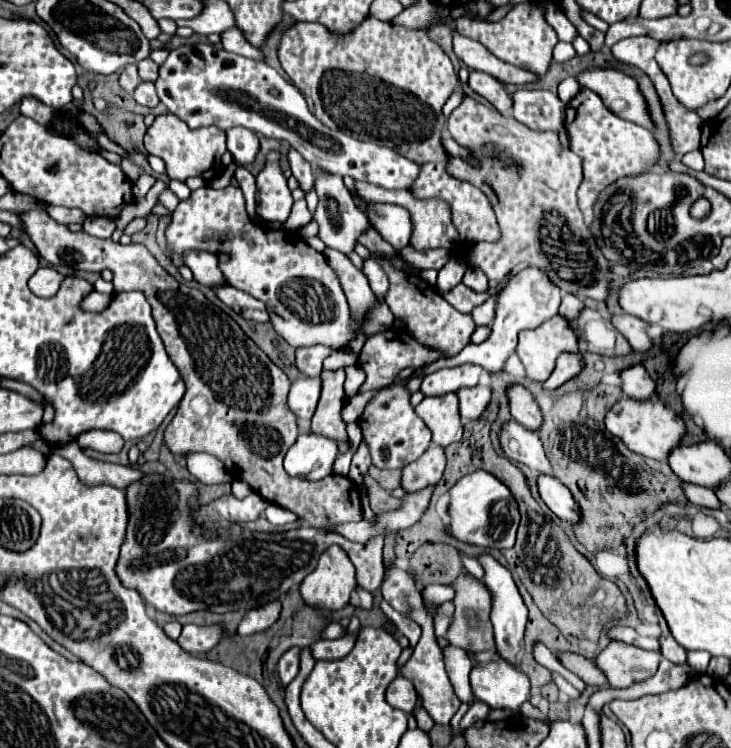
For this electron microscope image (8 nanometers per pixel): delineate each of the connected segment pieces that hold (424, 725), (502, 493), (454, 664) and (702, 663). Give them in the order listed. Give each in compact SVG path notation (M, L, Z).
M417 706L417 708L415 708L415 712L413 712L413 716L417 718L417 724L421 726L421 730L425 730L425 732L429 732L435 724L423 706Z
M475 470L457 482L449 490L449 496L451 496L449 508L453 516L449 522L449 532L455 538L483 548L497 548L497 550L513 548L521 514L515 496L501 480L497 480L497 476L485 470Z
M447 646L443 650L443 654L445 654L447 672L449 672L451 684L455 688L455 694L459 696L461 702L473 700L473 692L471 692L471 684L469 684L469 674L471 674L473 664L471 664L467 652L463 652L461 648L455 648L455 646Z
M689 652L689 656L687 656L687 664L699 672L707 670L709 660L711 660L711 654L707 654L707 652Z

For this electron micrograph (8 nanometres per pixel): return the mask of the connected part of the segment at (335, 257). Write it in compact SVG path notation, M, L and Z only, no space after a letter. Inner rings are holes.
M325 248L325 258L329 260L329 266L337 272L337 278L341 282L341 288L349 300L349 310L353 312L353 340L349 340L349 344L345 344L345 348L339 348L341 352L351 352L353 356L361 354L361 348L367 340L365 332L363 332L363 324L365 324L365 316L369 314L369 308L373 308L373 304L377 304L377 296L373 294L365 274L361 270L357 270L353 266L353 262L331 248Z

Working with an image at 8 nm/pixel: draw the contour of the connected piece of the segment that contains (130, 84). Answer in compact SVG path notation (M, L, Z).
M129 64L129 66L121 72L121 76L119 76L119 84L121 84L123 90L127 90L129 94L137 88L139 82L141 82L141 78L139 78L139 74L137 74L137 66L135 66L135 64Z

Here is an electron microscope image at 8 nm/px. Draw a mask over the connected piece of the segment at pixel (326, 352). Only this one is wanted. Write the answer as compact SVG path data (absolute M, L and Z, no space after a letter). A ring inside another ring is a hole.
M323 344L301 346L301 348L297 348L297 368L305 376L319 376L323 360L327 356L331 356L333 352L335 352L335 348L325 348Z

